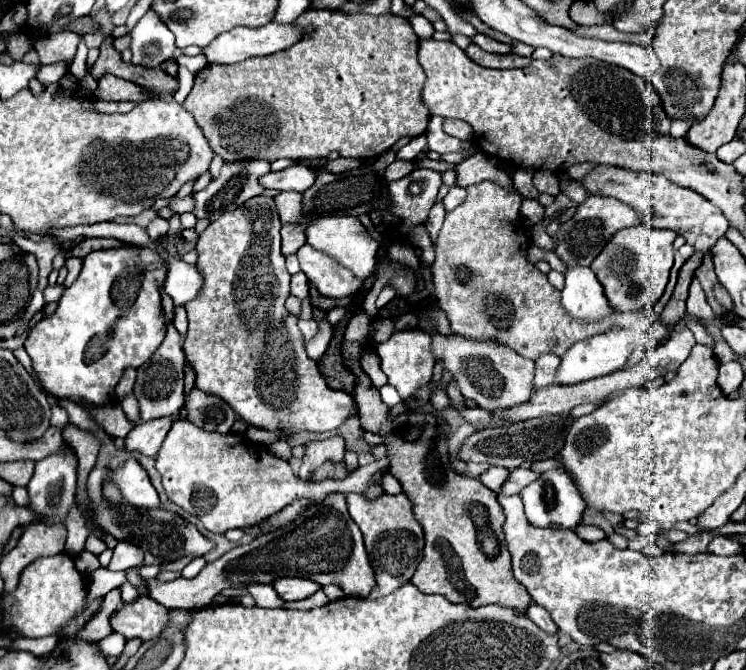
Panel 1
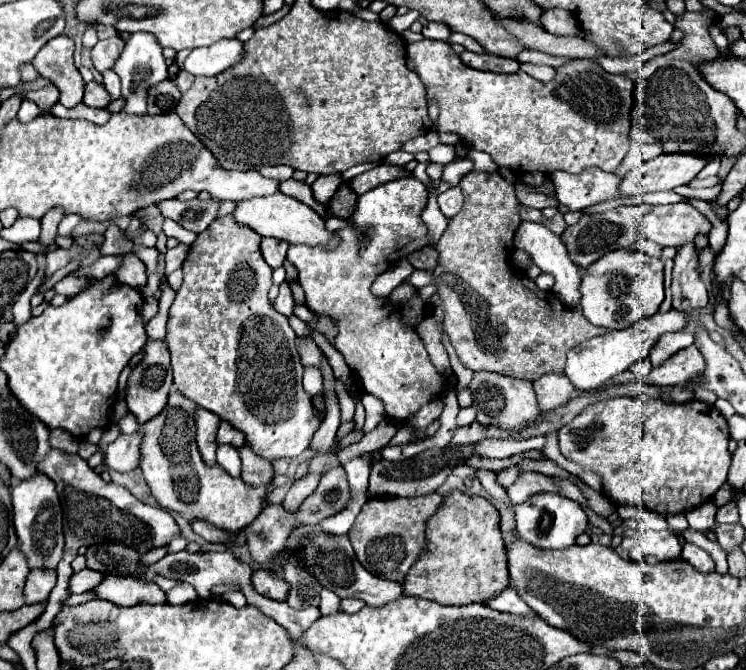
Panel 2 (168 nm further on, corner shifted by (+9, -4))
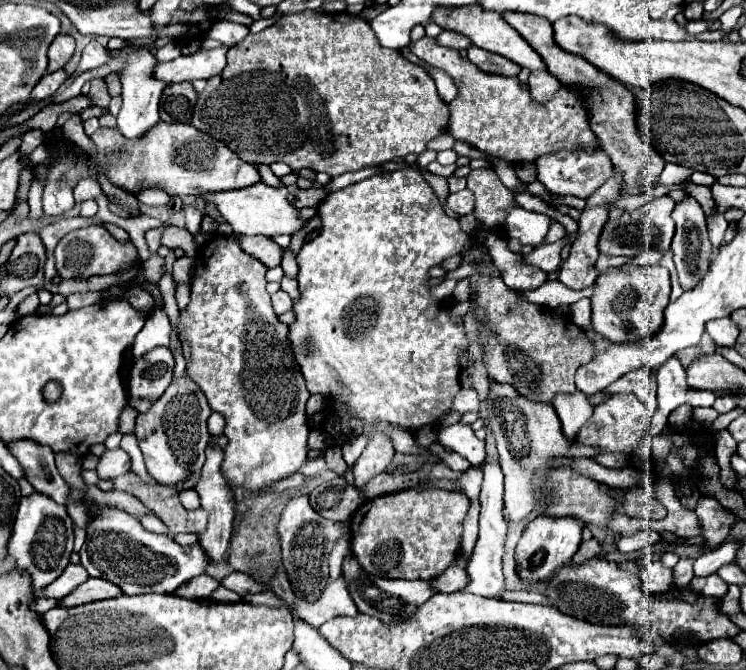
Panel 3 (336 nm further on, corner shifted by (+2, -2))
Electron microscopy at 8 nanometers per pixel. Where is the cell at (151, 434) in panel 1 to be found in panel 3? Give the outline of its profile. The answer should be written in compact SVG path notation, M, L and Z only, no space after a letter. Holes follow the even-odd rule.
M115 448L115 450L105 450L105 454L99 460L97 466L97 474L99 478L117 478L125 472L131 470L131 458L123 448Z

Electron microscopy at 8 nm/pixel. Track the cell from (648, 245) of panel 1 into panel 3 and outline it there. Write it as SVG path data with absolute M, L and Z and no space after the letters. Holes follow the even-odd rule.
M625 264L611 268L607 274L599 274L595 282L595 292L591 296L593 318L591 326L603 338L611 342L635 342L649 338L663 324L663 310L669 304L671 284L669 270L663 266L637 266Z

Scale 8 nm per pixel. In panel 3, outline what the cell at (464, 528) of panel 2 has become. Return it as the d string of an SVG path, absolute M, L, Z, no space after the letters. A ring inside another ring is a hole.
M457 556L437 578L431 580L431 586L437 592L457 592L463 590L463 586L467 586L467 558L465 556Z

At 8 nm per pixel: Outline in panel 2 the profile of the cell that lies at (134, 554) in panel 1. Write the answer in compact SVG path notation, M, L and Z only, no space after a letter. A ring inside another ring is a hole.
M80 570L80 572L74 572L72 574L72 580L68 582L68 592L70 594L82 594L82 592L88 592L92 588L96 588L100 582L102 582L104 574L100 572L94 572L94 570Z

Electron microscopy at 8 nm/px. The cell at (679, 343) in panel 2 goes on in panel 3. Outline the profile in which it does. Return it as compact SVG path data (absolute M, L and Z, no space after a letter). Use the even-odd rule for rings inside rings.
M673 354L661 368L659 368L659 406L649 422L649 430L642 438L639 453L651 448L652 439L659 434L667 425L668 417L673 412L673 408L681 404L691 404L693 408L697 406L713 406L715 394L707 390L689 390L683 374L683 366L679 358Z

